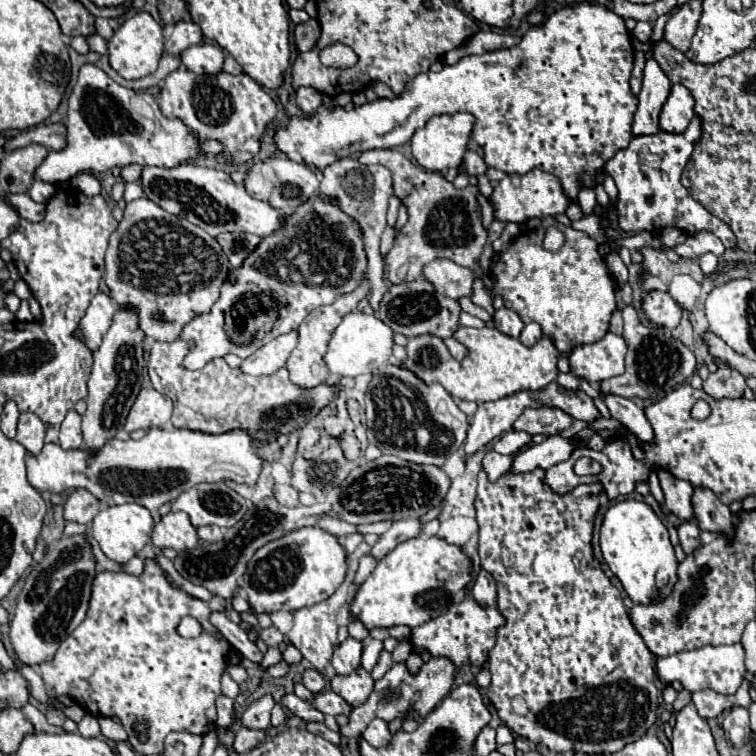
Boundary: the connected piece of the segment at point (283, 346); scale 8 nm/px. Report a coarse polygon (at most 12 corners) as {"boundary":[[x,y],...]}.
{"boundary":[[297,331],[279,335],[241,363],[249,375],[271,375],[297,345]]}

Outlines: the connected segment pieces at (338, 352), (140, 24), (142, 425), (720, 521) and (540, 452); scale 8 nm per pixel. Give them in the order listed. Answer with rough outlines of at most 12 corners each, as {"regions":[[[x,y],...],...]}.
{"regions":[[[349,313],[323,361],[339,377],[389,361],[393,331],[373,313]],[[137,13],[121,23],[109,65],[125,79],[155,73],[163,27]],[[141,389],[125,431],[163,427],[173,401]],[[695,489],[697,525],[735,537],[731,511],[709,489]],[[559,435],[517,453],[509,471],[529,473],[565,461],[575,447]]]}

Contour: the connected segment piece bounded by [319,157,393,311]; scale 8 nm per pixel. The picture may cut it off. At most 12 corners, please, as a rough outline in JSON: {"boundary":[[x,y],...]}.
{"boundary":[[341,159],[323,171],[321,193],[337,197],[365,235],[371,309],[387,283],[380,254],[391,173]]}

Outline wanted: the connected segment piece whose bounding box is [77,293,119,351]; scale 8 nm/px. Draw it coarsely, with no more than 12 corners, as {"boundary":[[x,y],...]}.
{"boundary":[[109,293],[93,297],[77,335],[91,351],[111,327],[119,305]]}

